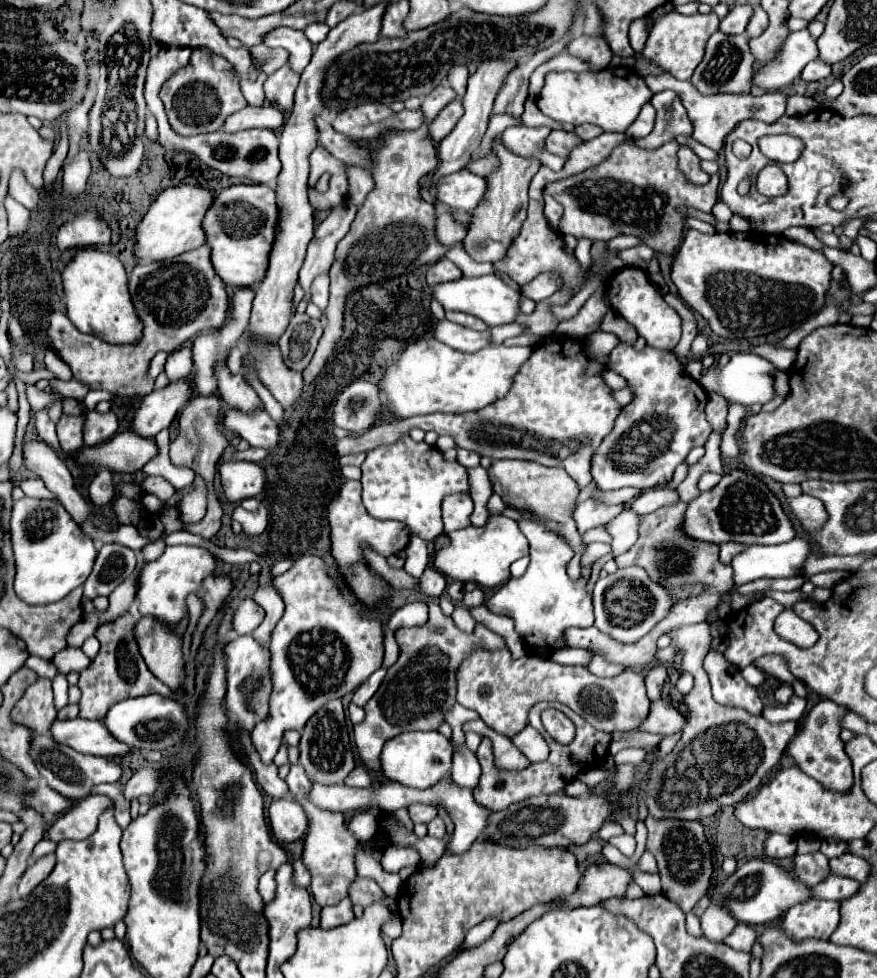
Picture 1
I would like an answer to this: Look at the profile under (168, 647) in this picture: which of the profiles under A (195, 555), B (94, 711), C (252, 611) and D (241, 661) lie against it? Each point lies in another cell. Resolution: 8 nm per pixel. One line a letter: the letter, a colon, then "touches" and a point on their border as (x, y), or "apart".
A: touches (163, 624)
B: touches (144, 660)
C: apart
D: apart

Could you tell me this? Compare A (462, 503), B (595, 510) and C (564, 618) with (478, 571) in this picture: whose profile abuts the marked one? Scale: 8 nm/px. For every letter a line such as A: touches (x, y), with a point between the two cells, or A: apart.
A: touches (457, 529)
B: apart
C: touches (524, 536)

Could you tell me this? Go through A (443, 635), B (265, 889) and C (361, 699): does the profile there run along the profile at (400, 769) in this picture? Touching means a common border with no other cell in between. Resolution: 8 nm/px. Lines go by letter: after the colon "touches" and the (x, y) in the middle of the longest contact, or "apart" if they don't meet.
A: touches (397, 735)
B: apart
C: apart

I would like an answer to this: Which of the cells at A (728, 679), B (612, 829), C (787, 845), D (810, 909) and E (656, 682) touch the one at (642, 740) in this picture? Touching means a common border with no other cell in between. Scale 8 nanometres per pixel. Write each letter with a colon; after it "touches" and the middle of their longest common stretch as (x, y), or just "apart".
A: apart
B: apart
C: apart
D: apart
E: apart

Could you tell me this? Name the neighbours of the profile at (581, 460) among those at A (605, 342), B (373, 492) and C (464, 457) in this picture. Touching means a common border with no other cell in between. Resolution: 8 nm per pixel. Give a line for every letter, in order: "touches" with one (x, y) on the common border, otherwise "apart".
A: touches (586, 350)
B: touches (391, 443)
C: touches (470, 449)

